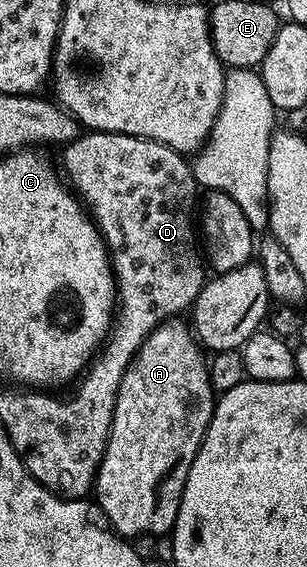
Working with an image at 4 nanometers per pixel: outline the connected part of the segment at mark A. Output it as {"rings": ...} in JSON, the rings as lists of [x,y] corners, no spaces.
{"rings":[[[169,320],[161,324],[154,332],[150,332],[150,336],[142,344],[142,348],[138,348],[138,352],[132,357],[132,363],[126,368],[126,372],[120,381],[118,396],[116,397],[116,407],[114,408],[114,416],[112,417],[112,427],[108,433],[108,443],[104,449],[100,467],[96,470],[96,481],[94,483],[95,505],[98,507],[101,515],[104,513],[108,517],[106,519],[107,525],[125,540],[135,540],[142,534],[164,536],[175,526],[178,508],[180,507],[180,497],[184,491],[186,476],[190,472],[190,464],[194,464],[194,456],[202,444],[204,433],[212,419],[214,391],[212,389],[212,381],[208,378],[209,363],[206,361],[205,351],[202,349],[200,343],[196,341],[195,334],[192,333],[191,325],[187,321],[180,321],[184,320]]]}

